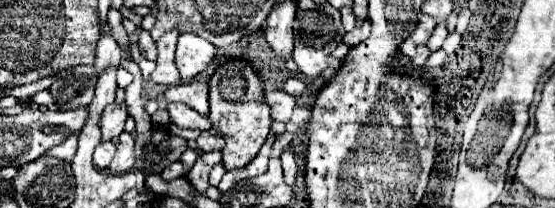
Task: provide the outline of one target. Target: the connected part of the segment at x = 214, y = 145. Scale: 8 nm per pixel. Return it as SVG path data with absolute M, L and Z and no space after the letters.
M203 131L197 139L197 145L203 151L221 151L225 147L225 141L215 131Z

